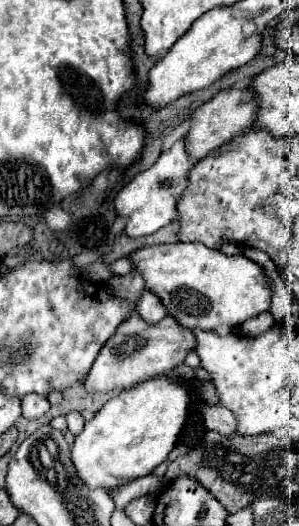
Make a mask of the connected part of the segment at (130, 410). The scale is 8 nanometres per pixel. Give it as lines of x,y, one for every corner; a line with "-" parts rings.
150,378
134,388
122,390
94,414
94,418
88,420
84,430
76,436
72,462
78,478
92,490
114,490
140,476
148,476
176,446
190,402
190,390
166,378

